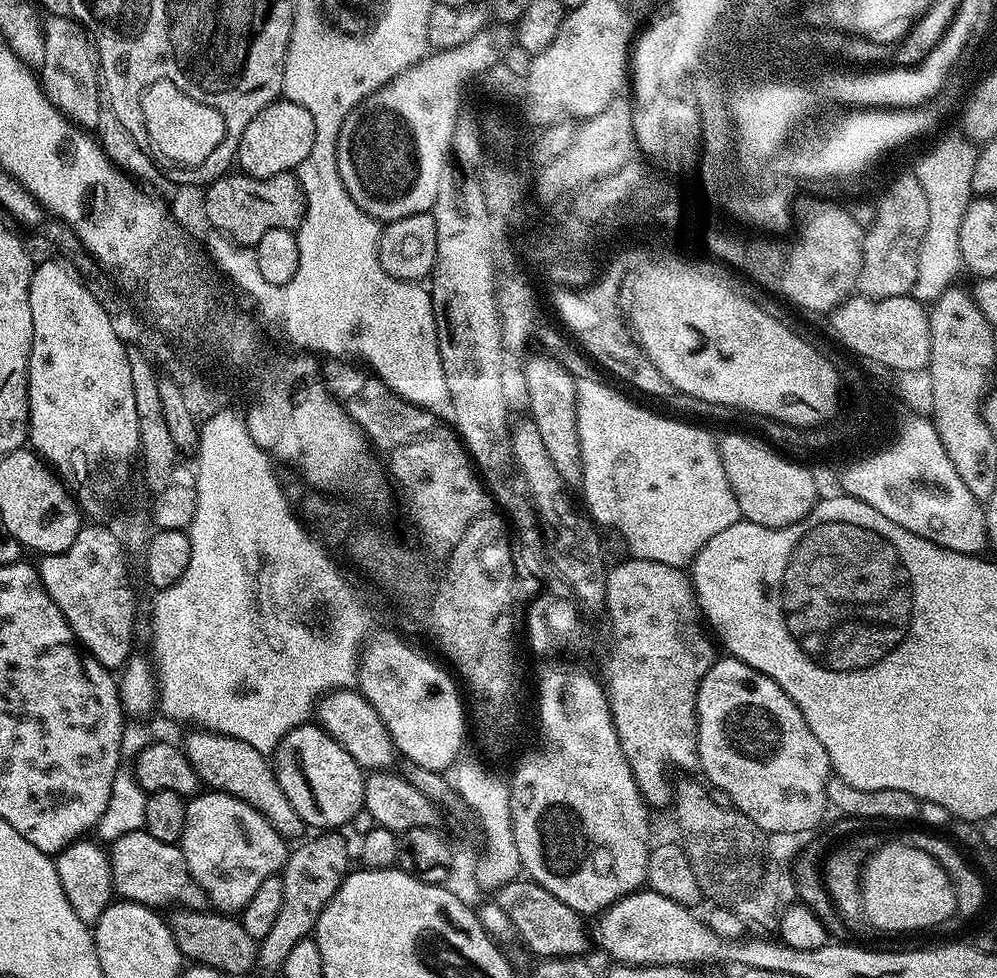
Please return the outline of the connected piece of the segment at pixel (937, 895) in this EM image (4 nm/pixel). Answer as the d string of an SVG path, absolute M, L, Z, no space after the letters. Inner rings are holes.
M908 842L908 844L884 844L881 843L870 856L868 856L866 863L863 866L862 875L860 877L860 892L863 900L864 919L869 925L872 924L876 928L881 928L884 932L920 932L923 928L936 928L939 924L947 922L951 916L957 915L956 910L956 895L952 889L952 879L946 874L946 870L937 860L930 858L930 854L926 854L922 850L916 848L915 843Z

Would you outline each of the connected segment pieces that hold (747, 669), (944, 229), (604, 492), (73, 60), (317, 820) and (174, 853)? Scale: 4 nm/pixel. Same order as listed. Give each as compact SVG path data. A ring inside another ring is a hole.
M735 658L717 659L711 670L702 678L696 699L696 737L700 751L698 768L699 771L702 770L708 775L709 781L707 780L707 783L712 788L726 790L726 794L730 794L732 799L732 807L749 816L763 832L769 834L775 834L775 832L808 832L811 828L818 827L820 819L824 816L824 811L829 811L828 777L833 775L833 771L830 758L826 754L826 746L822 746L822 742L818 742L818 738L814 738L814 730L810 730L802 710L798 710L798 706L788 697L786 690L782 690L782 686L778 686L778 682L774 682L766 674L754 670L746 662Z
M957 134L949 140L938 141L914 169L916 181L926 190L926 203L930 205L930 222L918 258L918 278L911 290L911 295L921 302L935 302L947 288L957 283L956 275L962 272L958 234L962 231L962 214L966 214L966 206L974 199L972 179L977 155L977 145Z
M583 378L577 379L576 382L576 426L578 430L578 442L580 443L580 458L581 466L584 471L584 482L582 485L582 493L584 492L584 500L588 503L588 510L586 510L587 515L591 517L593 521L601 529L604 528L613 528L618 535L624 539L624 544L629 548L631 555L637 560L649 560L650 562L662 562L666 566L674 566L675 568L684 568L685 566L691 565L692 561L695 560L696 556L702 550L702 546L706 546L706 542L710 542L710 538L714 538L714 534L722 534L722 530L726 530L726 526L734 526L739 520L741 520L740 507L738 502L734 498L734 490L730 486L730 482L726 478L726 470L722 466L722 458L720 457L720 445L718 443L717 437L714 435L711 436L704 428L695 428L692 424L683 424L683 419L674 418L678 420L671 420L668 416L659 416L656 412L651 412L648 408L643 408L640 404L635 404L632 400L627 400L620 392L615 392L608 384L603 384L600 380L583 380Z
M45 15L42 23L46 58L38 68L38 79L44 85L44 93L70 120L85 129L95 129L100 120L100 104L102 108L102 77L96 43L88 35L87 28L71 15Z
M315 723L300 724L281 738L274 753L274 767L282 794L290 798L290 806L298 810L309 829L343 829L343 824L351 825L356 813L364 807L366 776L360 764Z
M146 831L122 834L122 838L111 841L108 862L112 871L112 887L120 900L153 910L168 908L202 912L209 907L208 899L194 882L179 846L158 842L158 838Z

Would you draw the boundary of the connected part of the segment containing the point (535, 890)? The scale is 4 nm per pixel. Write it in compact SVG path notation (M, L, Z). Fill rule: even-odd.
M517 878L497 889L495 898L525 944L541 959L580 958L590 948L585 917L555 898L542 885L528 878Z

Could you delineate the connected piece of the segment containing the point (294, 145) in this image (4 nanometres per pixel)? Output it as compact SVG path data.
M281 98L266 106L266 110L246 126L246 134L242 134L242 142L236 151L236 160L241 173L261 180L295 170L302 158L310 154L310 146L314 146L314 118L310 110L298 106L293 100Z

